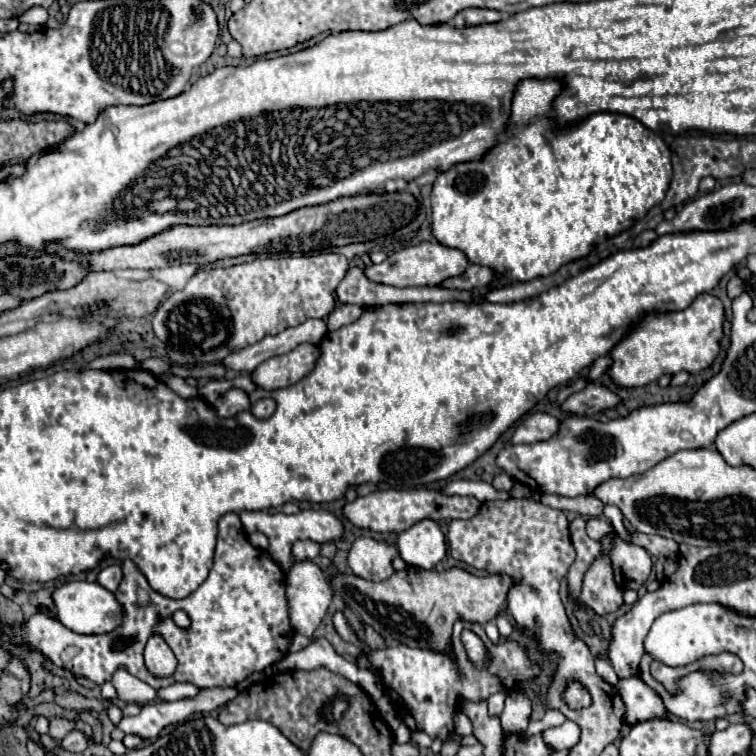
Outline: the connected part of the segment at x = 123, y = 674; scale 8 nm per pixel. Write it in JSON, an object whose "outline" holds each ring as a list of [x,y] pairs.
{"outline":[[[118,668],[114,672],[112,684],[122,702],[134,702],[134,704],[142,706],[142,704],[156,700],[156,690],[150,688],[148,684],[144,684],[142,680],[136,680],[136,676],[132,676],[126,668]]]}

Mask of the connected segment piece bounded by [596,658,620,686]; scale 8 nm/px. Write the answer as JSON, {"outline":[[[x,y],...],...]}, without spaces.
{"outline":[[[598,658],[596,660],[596,672],[598,672],[598,676],[600,678],[604,678],[608,684],[612,684],[612,686],[616,686],[618,684],[618,676],[616,676],[616,672],[612,670],[612,666],[610,666],[610,662],[608,660],[602,660],[602,658]]]}

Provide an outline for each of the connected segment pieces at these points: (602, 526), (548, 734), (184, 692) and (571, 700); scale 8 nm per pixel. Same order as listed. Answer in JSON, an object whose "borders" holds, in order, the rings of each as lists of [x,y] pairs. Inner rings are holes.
{"borders":[[[[590,518],[586,530],[588,530],[588,536],[594,540],[602,540],[608,534],[616,534],[612,524],[608,520],[600,520],[600,518]]],[[[566,720],[562,726],[544,730],[544,740],[546,740],[546,744],[550,744],[554,750],[572,748],[572,746],[576,746],[578,740],[580,740],[580,726],[578,726],[576,722],[572,722],[572,720]]],[[[172,684],[168,688],[158,690],[158,698],[160,700],[166,700],[166,702],[176,702],[176,700],[182,700],[182,698],[196,696],[198,690],[200,688],[196,688],[194,684]]],[[[578,682],[568,684],[564,698],[570,704],[570,708],[582,708],[582,706],[588,706],[592,702],[592,698],[588,696],[588,690]]]]}

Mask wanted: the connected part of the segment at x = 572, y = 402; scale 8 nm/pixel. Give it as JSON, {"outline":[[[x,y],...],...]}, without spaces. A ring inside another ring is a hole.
{"outline":[[[590,382],[584,390],[574,392],[564,404],[562,408],[570,414],[578,414],[578,416],[594,416],[602,410],[608,408],[616,408],[620,404],[620,396],[614,394],[612,390],[608,390],[606,386],[594,384]]]}

